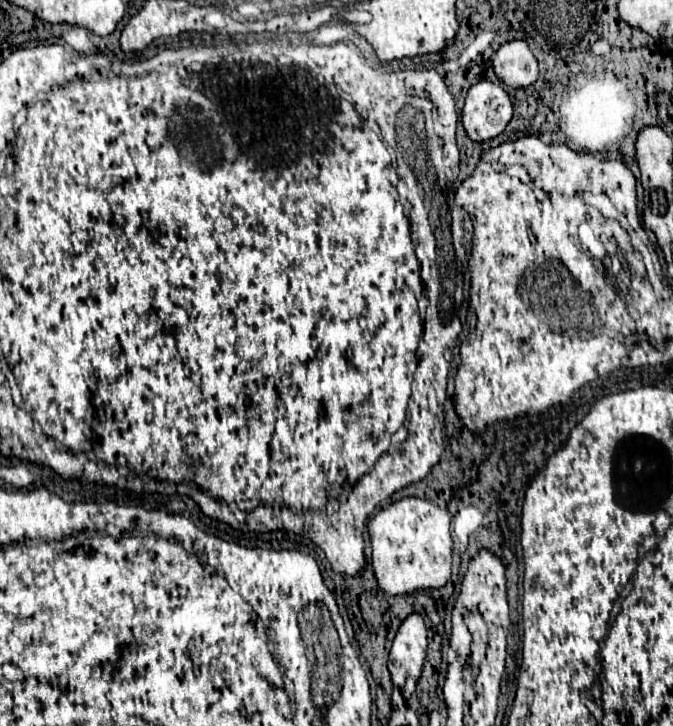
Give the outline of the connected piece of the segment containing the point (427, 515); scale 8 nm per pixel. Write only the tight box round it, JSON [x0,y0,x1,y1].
[369,497,453,595]

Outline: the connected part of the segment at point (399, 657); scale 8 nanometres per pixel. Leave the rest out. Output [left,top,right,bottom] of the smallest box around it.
[389,613,429,709]

